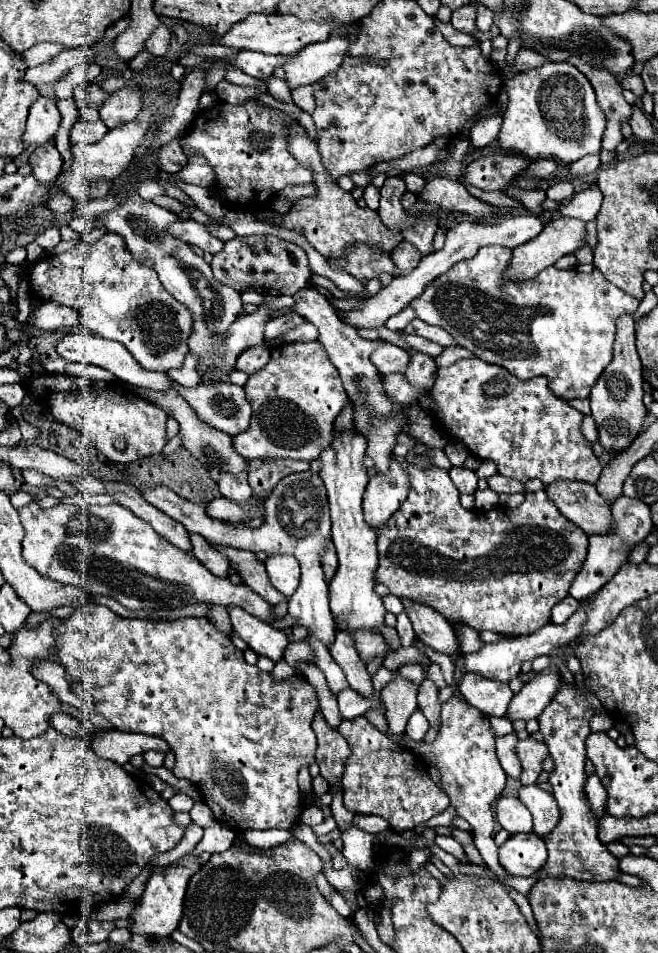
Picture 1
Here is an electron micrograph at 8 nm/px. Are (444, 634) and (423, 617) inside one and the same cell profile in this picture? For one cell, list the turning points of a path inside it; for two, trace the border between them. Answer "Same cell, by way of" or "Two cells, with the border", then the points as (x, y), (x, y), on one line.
Same cell, by way of (432, 621)

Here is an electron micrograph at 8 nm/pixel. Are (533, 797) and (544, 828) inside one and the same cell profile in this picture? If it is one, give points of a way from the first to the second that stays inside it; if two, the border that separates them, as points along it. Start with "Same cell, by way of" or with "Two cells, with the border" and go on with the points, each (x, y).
Same cell, by way of (536, 812)

